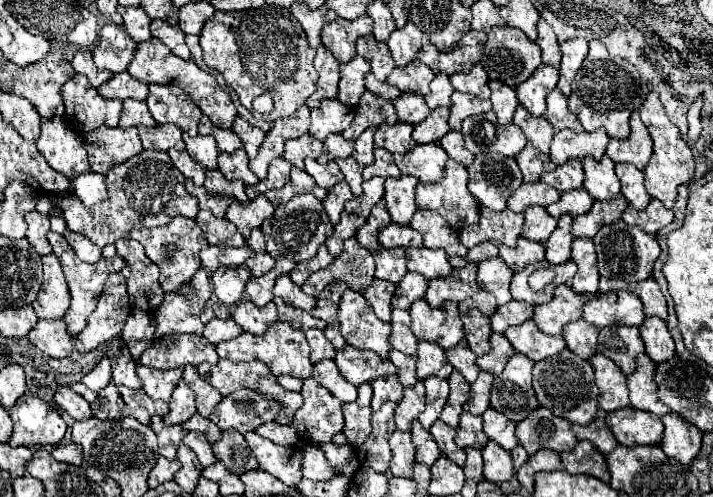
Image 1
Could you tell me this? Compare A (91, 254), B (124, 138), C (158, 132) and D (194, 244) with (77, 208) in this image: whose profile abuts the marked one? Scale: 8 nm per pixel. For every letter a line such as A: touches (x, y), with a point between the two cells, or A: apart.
A: touches (84, 236)
B: touches (125, 161)
C: touches (155, 149)
D: touches (162, 225)

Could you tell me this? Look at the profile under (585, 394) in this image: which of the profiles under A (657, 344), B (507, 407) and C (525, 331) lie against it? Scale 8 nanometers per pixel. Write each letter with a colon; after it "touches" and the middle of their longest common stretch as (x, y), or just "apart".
A: apart
B: touches (532, 387)
C: touches (550, 356)

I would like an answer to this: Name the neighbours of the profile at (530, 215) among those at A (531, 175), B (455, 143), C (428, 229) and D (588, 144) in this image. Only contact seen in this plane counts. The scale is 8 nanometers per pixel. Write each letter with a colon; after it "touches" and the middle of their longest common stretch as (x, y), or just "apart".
A: apart
B: apart
C: apart
D: apart

